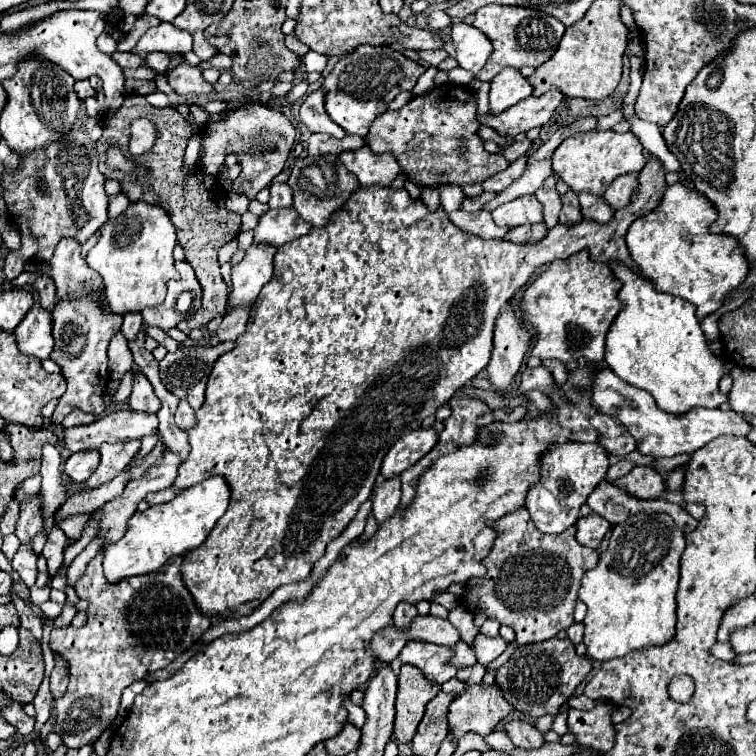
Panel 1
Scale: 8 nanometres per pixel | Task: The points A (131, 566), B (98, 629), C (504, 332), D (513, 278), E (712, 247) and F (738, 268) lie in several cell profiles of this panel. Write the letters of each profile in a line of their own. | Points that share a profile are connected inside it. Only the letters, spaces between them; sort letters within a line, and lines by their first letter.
A
B
C
D
E F

